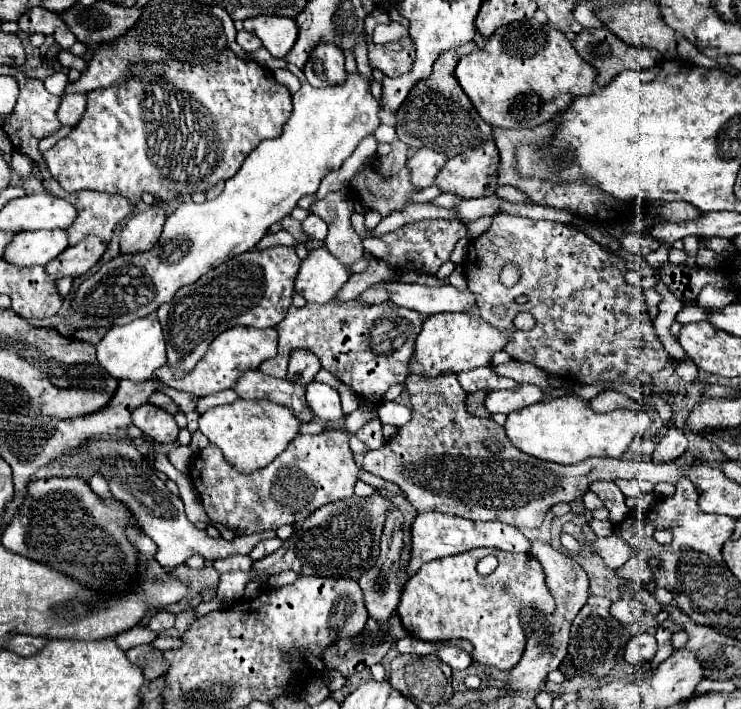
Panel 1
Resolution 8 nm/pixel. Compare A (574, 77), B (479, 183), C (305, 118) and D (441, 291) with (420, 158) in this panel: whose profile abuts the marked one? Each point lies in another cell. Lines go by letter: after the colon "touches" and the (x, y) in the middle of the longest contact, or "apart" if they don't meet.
A: apart
B: touches (439, 170)
C: apart
D: apart

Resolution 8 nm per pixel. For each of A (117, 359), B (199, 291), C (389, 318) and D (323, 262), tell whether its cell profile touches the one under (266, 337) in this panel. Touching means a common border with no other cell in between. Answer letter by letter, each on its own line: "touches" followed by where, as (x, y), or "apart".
A: touches (158, 368)
B: touches (211, 343)
C: touches (276, 349)
D: apart

